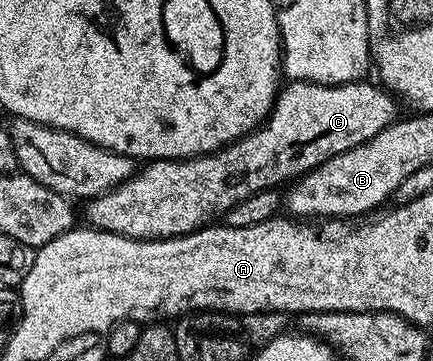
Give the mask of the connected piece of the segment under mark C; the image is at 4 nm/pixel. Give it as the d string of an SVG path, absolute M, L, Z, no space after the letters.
M290 80L278 92L269 116L246 137L202 157L148 162L129 180L86 204L88 224L136 241L166 241L214 224L235 203L243 203L243 199L251 199L264 189L277 189L284 181L304 177L327 159L367 143L398 120L394 94L370 81L317 85Z

